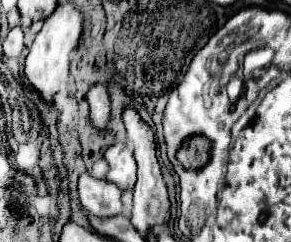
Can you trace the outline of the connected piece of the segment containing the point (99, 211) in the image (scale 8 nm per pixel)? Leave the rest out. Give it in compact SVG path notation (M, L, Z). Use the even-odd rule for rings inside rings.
M89 173L79 175L77 183L81 205L99 217L111 217L121 213L121 191L113 183L95 179Z

